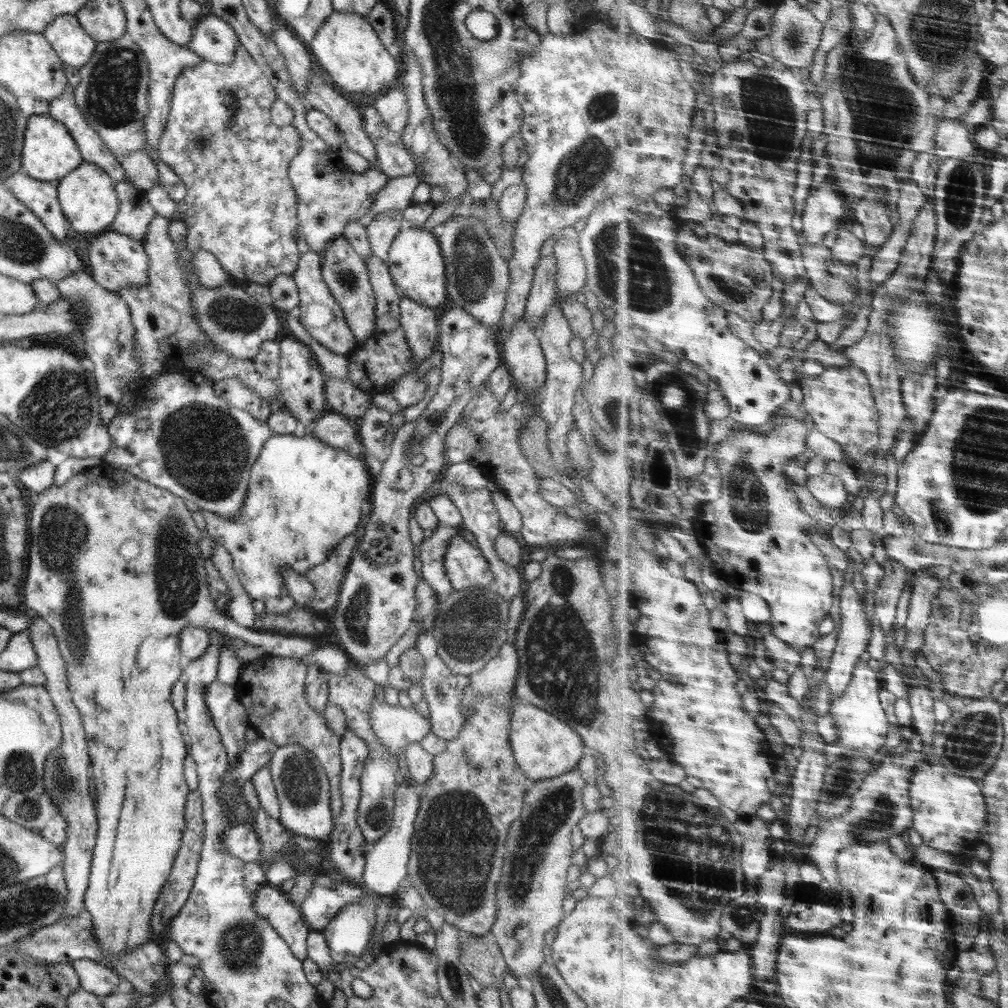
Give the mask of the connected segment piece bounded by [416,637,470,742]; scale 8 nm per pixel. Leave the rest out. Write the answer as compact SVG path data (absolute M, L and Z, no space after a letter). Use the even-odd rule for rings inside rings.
M426 637L425 641L421 639L416 648L425 661L424 674L418 684L424 691L423 699L427 702L430 711L431 732L447 742L456 739L465 724L465 716L460 712L460 703L470 679L468 676L452 673L448 669L448 666L437 656L435 644L430 637Z

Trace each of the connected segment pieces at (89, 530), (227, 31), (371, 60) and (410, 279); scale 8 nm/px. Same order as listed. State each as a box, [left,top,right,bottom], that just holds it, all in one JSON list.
[[22,466,320,954],[187,16,239,64],[306,11,398,97],[387,226,447,309]]

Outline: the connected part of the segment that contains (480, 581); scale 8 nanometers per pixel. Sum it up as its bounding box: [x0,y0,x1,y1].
[444,529,494,590]

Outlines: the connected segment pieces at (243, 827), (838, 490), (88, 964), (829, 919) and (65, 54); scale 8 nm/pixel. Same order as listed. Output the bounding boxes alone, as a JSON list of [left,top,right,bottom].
[[223,820,259,865],[807,474,850,517],[69,959,122,997],[784,900,844,934],[42,15,97,69]]

